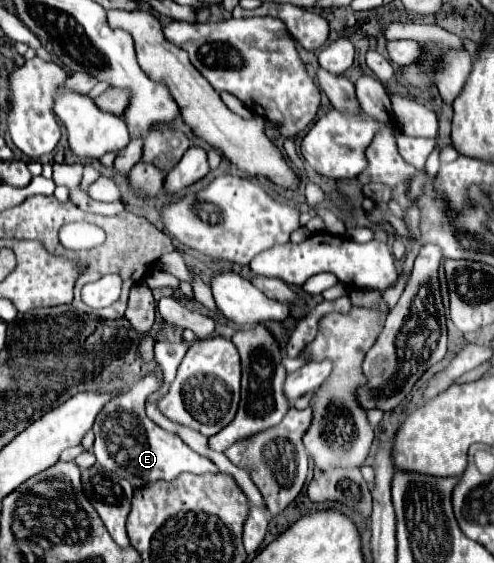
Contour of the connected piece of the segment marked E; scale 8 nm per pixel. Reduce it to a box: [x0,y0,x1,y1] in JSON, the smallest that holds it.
[93,371,219,489]

